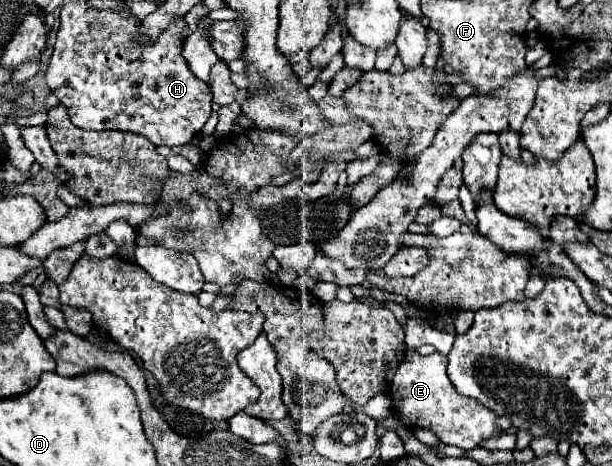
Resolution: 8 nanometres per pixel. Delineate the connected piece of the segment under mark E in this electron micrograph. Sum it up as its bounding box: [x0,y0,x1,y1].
[390,352,504,450]

